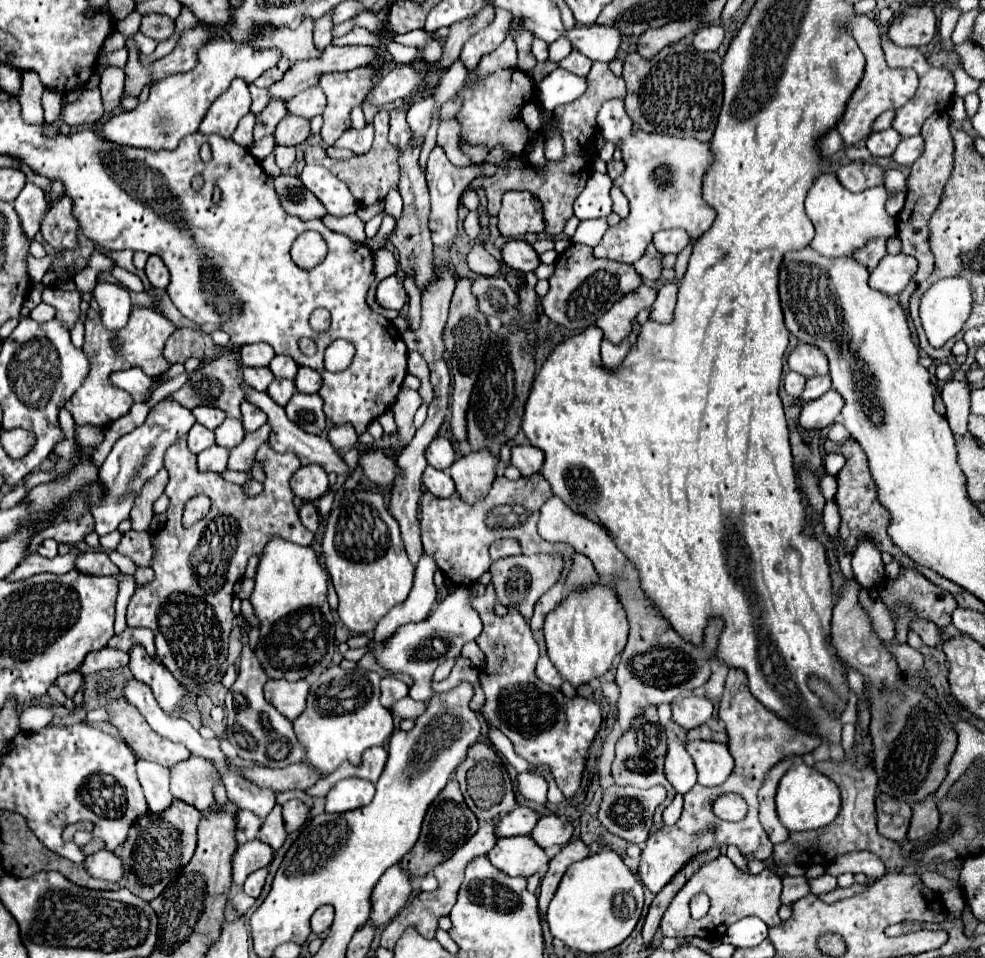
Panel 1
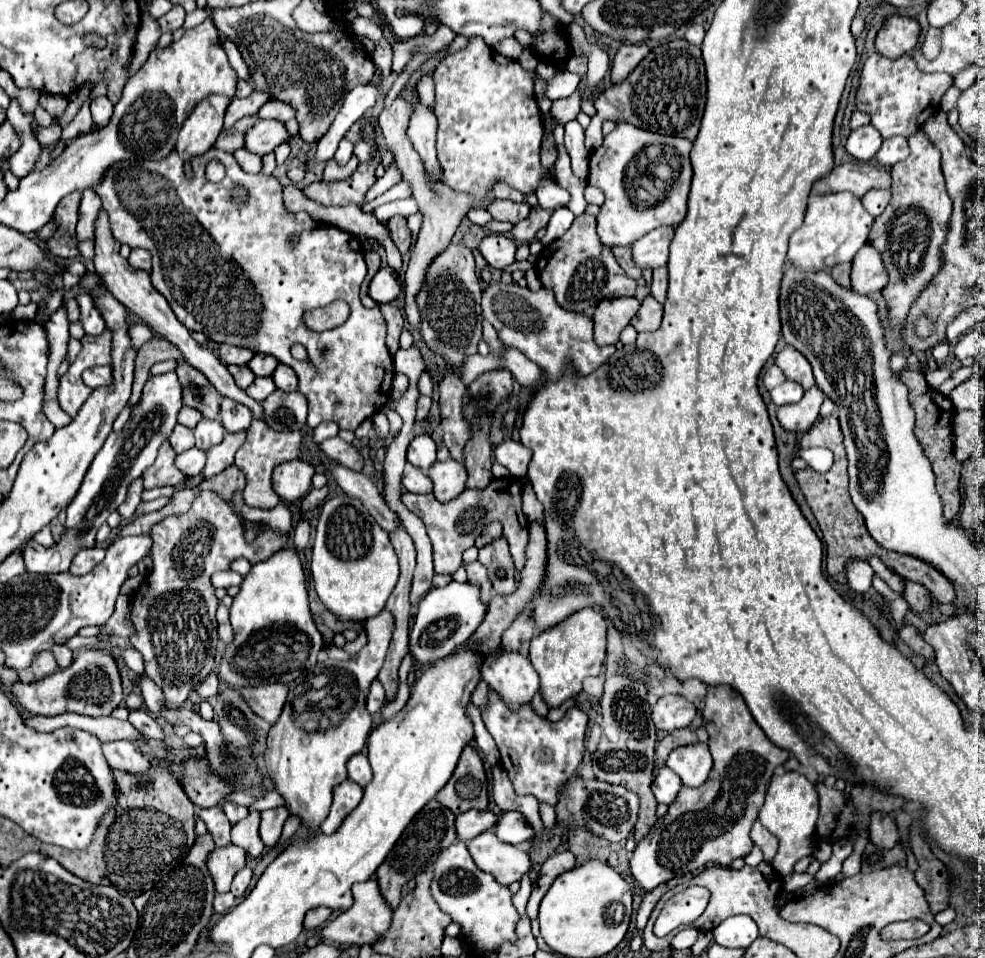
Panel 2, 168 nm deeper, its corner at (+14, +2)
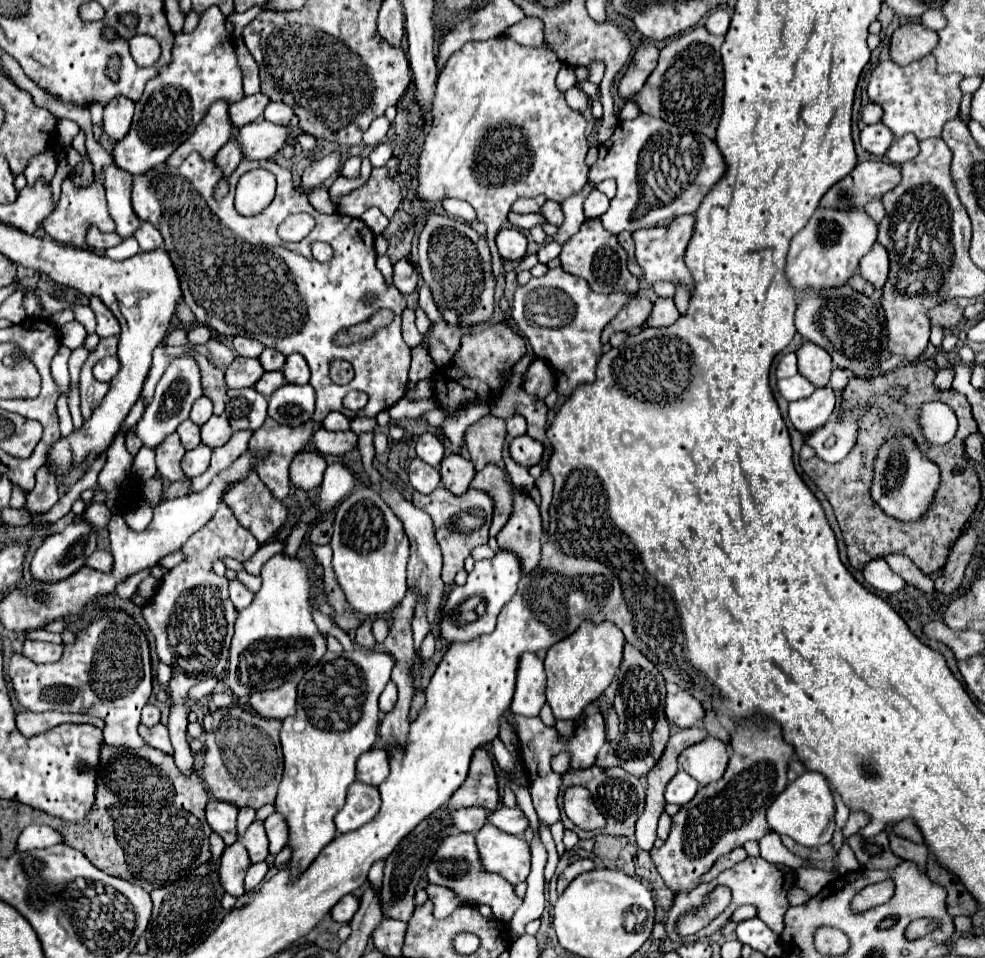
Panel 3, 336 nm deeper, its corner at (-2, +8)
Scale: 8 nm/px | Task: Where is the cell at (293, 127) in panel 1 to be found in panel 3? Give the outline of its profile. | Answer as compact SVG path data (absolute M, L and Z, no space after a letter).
M256 120L246 124L234 136L240 144L242 156L248 160L266 160L274 156L288 140L290 126L276 126L268 120Z

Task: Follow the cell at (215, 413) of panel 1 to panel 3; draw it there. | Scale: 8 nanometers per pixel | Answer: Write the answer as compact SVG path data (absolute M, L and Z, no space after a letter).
M206 396L198 398L198 400L194 402L194 406L192 406L190 420L192 420L194 424L202 426L204 422L208 422L208 418L210 418L210 416L212 416L212 402L210 402Z

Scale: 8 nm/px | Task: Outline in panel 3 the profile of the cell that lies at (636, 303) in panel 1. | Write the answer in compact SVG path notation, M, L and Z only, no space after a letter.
M634 296L618 314L616 318L612 318L608 322L608 326L604 326L602 330L602 344L608 344L608 338L614 334L614 332L620 332L620 330L632 330L632 328L638 328L646 322L648 314L652 310L652 302L648 298L642 298L642 296Z

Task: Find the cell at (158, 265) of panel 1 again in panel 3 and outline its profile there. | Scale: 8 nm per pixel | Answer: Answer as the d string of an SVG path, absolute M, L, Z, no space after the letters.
M142 222L142 224L140 224L140 228L136 230L136 236L134 236L134 238L138 240L142 252L150 252L150 250L154 250L154 248L162 248L162 246L164 246L164 240L162 240L162 236L160 236L160 230L154 228L154 226L148 224L148 222Z

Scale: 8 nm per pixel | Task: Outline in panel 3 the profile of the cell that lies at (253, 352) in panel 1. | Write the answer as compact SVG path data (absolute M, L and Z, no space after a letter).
M236 336L234 338L234 350L238 356L248 356L248 358L258 358L264 350L264 346L254 340L254 338L244 338L244 336Z

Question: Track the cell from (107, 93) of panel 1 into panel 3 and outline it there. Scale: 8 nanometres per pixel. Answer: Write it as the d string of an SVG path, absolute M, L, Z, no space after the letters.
M118 96L104 108L104 126L102 128L110 138L122 140L128 134L132 116L134 116L134 102L124 96Z

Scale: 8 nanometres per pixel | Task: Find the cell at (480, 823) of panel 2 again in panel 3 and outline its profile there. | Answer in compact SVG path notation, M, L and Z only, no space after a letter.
M460 808L452 812L452 824L460 832L478 832L486 824L488 810L484 808Z

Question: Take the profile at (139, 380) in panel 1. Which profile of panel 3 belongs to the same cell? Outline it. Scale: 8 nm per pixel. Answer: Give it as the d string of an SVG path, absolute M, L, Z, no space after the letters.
M108 356L94 366L94 378L100 382L110 382L118 374L118 370L120 370L120 360L116 356Z

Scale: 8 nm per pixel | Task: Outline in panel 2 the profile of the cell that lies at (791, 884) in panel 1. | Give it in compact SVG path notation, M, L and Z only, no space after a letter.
M756 818L754 820L754 826L752 826L752 832L750 832L750 838L762 850L764 862L770 864L774 860L774 856L776 856L776 836L770 834L768 830L764 830L762 822Z

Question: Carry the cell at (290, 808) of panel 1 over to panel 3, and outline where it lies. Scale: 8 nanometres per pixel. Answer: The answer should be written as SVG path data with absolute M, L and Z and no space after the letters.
M276 812L270 814L266 820L264 820L264 830L266 830L266 836L270 840L270 854L278 854L284 846L286 846L286 840L288 840L288 828L284 826L284 818L278 816Z

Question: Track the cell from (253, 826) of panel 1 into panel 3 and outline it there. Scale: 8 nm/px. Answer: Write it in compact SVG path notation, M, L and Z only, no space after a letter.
M210 800L206 806L206 820L226 846L236 842L236 814L238 808L234 804L224 804L220 800Z

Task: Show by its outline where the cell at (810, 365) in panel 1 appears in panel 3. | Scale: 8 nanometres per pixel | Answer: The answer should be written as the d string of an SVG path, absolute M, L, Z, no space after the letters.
M804 342L798 348L798 374L810 380L814 386L828 386L832 372L832 358L824 348L816 348L812 342Z

